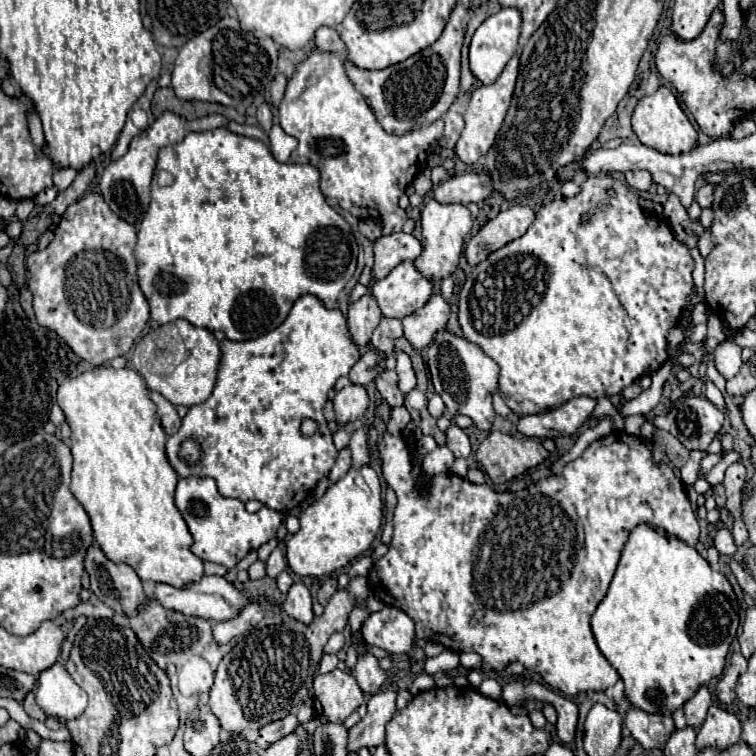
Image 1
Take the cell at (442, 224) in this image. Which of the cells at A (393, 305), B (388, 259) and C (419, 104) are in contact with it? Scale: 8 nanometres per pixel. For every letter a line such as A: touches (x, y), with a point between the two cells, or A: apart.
A: touches (422, 273)
B: touches (420, 253)
C: apart

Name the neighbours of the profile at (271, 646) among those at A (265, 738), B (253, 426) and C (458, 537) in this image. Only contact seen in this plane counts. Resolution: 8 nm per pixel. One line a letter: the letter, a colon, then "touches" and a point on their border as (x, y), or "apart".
A: touches (273, 720)
B: apart
C: touches (368, 584)

